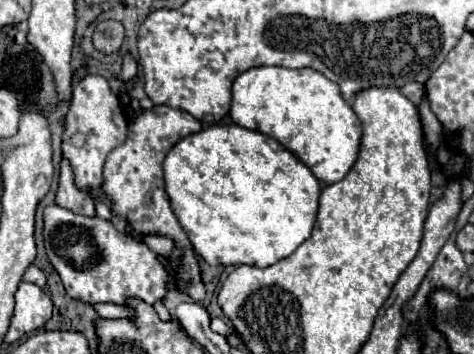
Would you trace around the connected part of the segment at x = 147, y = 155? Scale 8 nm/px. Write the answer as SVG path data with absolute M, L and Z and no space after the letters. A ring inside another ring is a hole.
M154 106L150 110L144 110L130 126L128 126L128 138L122 146L114 148L104 164L104 184L102 190L112 200L112 212L122 216L130 222L134 232L138 234L162 234L172 240L176 240L176 250L170 258L172 266L178 272L178 280L182 284L182 292L190 294L198 304L204 302L206 290L200 282L200 268L194 258L194 250L180 228L174 212L170 210L170 200L164 190L164 174L162 174L162 162L168 150L180 140L194 132L198 132L202 124L192 118L184 110L176 110L170 106ZM176 256L182 256L182 262L176 262Z

